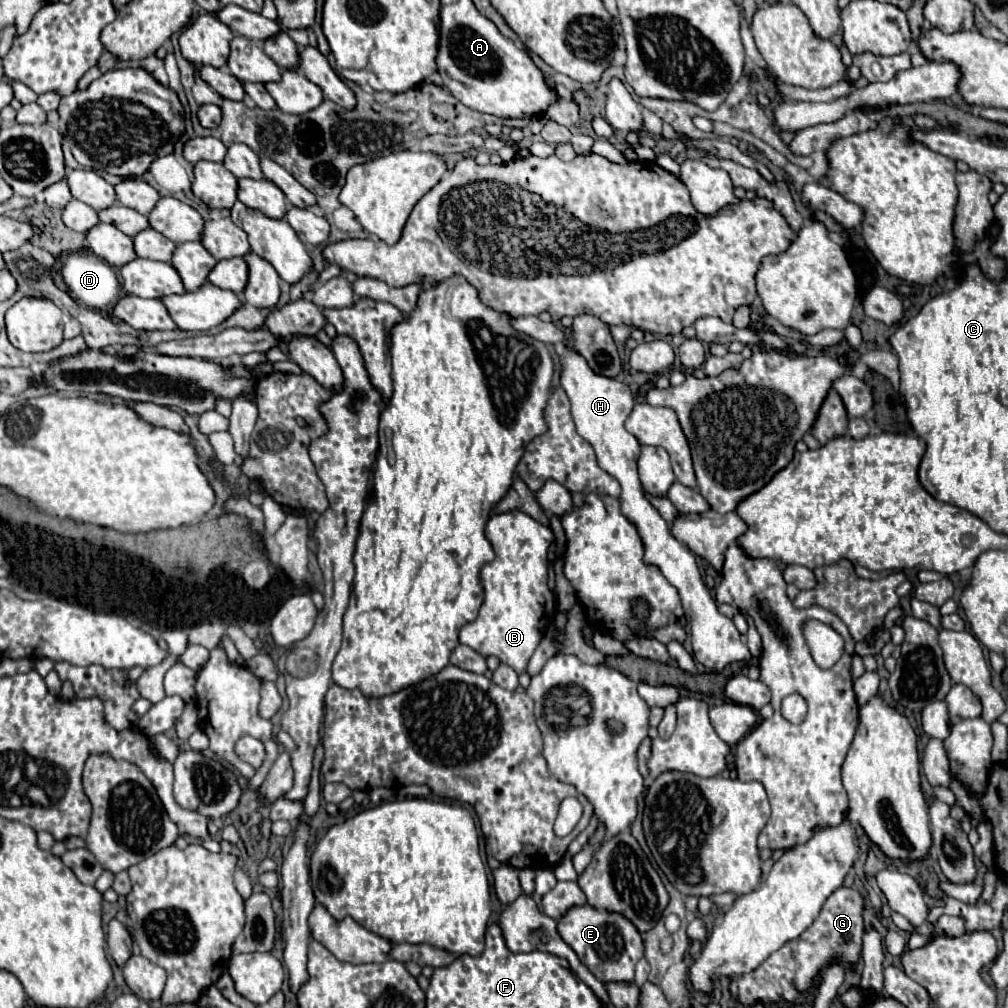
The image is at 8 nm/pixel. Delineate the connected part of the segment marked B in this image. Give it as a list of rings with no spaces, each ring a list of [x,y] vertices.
[[[511,510],[493,514],[485,526],[485,536],[495,550],[495,560],[479,572],[483,604],[479,616],[461,628],[459,642],[481,656],[497,656],[517,674],[523,674],[545,628],[555,616],[555,596],[547,586],[547,552],[553,542],[553,532],[531,516]]]

